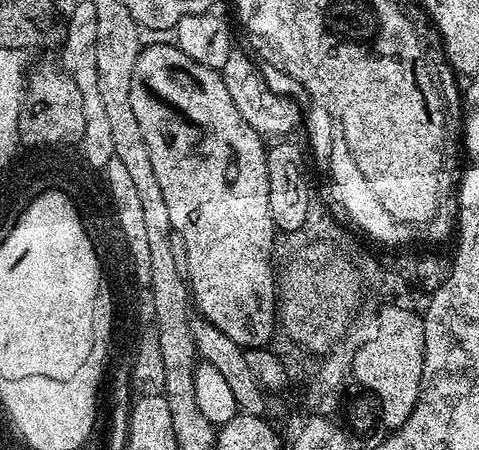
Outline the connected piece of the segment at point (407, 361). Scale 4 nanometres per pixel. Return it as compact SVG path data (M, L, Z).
M385 305L376 319L375 331L381 336L382 342L372 344L367 341L359 346L359 354L355 359L357 370L354 373L360 376L360 386L368 394L377 399L380 407L380 422L386 423L389 429L401 427L411 417L418 397L421 396L421 378L423 377L423 357L425 356L425 321L420 314L408 311L405 307Z

